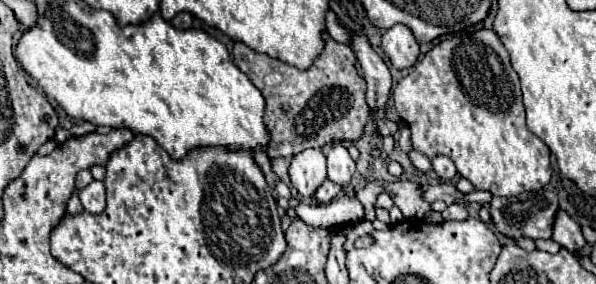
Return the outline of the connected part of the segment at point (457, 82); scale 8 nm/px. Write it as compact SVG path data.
M479 29L467 37L451 37L439 41L413 71L403 77L395 91L393 101L399 117L411 129L413 149L433 159L435 155L449 157L459 175L469 179L475 189L487 189L493 195L519 195L523 191L537 191L551 179L549 147L533 135L525 125L525 109L521 99L519 77L511 67L509 53L493 29Z

